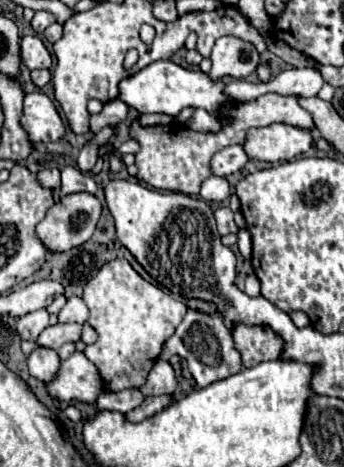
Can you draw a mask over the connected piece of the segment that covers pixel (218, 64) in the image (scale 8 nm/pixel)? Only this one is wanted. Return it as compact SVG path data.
M223 36L213 46L211 62L213 66L209 76L215 81L223 76L231 76L231 78L249 76L251 72L257 70L261 58L251 42L245 42L237 36Z

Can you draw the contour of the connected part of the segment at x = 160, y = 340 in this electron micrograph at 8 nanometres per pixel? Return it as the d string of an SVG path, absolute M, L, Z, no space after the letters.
M125 258L107 262L97 276L87 282L83 302L91 312L87 322L99 334L97 342L85 348L85 356L99 368L103 388L107 390L139 388L145 384L147 372L157 360L165 340L173 336L187 312L183 302L143 280Z

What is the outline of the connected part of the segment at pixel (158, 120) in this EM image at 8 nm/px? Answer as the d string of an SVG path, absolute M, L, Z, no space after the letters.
M143 114L141 116L141 124L143 126L155 126L155 124L171 124L175 122L173 116L167 116L167 114Z

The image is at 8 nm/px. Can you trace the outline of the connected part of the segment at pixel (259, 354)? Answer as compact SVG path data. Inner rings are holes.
M237 324L231 330L237 352L241 354L243 368L251 368L261 360L277 360L285 348L285 340L269 326Z

